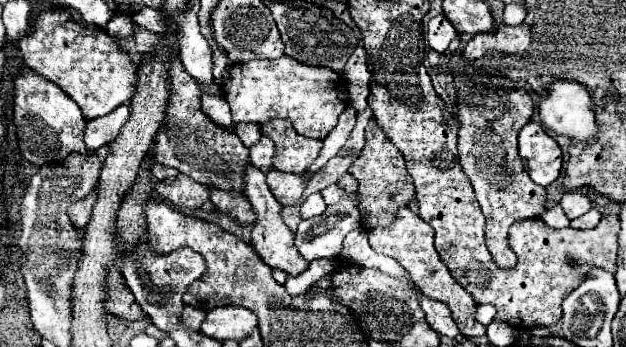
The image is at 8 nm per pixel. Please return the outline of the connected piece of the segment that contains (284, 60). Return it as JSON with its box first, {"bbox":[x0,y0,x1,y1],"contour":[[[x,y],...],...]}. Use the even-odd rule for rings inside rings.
{"bbox":[223,56,349,140],"contour":[[[281,56],[277,60],[251,60],[235,64],[231,68],[233,80],[223,86],[225,100],[231,106],[233,122],[255,122],[265,124],[273,118],[291,120],[293,128],[301,136],[323,140],[337,124],[339,116],[349,106],[349,90],[331,68],[307,66],[295,58]]]}

